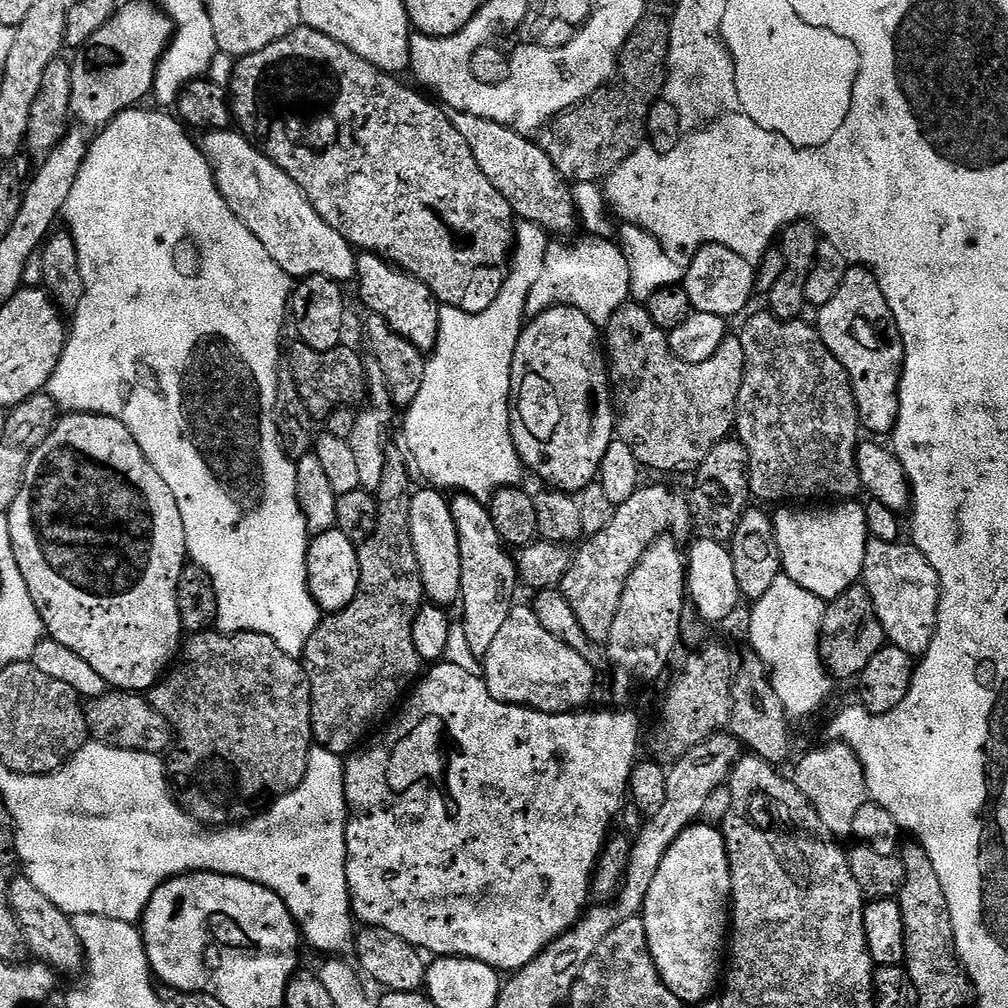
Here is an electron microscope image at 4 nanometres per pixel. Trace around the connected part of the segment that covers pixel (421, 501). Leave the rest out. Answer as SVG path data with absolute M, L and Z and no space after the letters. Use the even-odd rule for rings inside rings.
M431 486L413 491L410 502L410 538L418 558L425 597L441 606L460 599L462 563L459 558L458 530L455 529L449 497Z

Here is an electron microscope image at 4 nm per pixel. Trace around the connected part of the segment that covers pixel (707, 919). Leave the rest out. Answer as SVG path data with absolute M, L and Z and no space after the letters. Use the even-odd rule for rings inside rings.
M708 822L693 824L670 846L670 850L666 850L666 858L662 858L658 874L654 874L654 883L650 885L650 894L646 894L642 909L646 942L656 969L660 972L662 982L666 982L668 989L686 1006L703 1005L713 995L711 992L715 988L717 991L722 976L722 961L726 956L726 937L730 932L728 907L731 894L732 875L723 831Z

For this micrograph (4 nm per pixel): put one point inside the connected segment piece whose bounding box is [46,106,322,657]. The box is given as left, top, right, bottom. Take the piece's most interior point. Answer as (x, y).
(177, 336)

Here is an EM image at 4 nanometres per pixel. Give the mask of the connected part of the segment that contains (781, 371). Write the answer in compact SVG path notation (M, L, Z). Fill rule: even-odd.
M771 311L756 312L744 324L744 329L738 332L742 342L742 350L746 354L746 366L742 378L742 390L738 390L736 399L736 423L734 425L735 439L746 446L748 455L748 485L752 496L760 500L780 500L776 502L824 502L829 496L829 501L843 502L861 495L862 489L858 478L858 466L856 465L856 445L861 443L862 429L860 415L854 402L852 386L848 383L848 376L844 373L844 367L826 350L819 331L811 323L804 323L801 319L778 320Z

